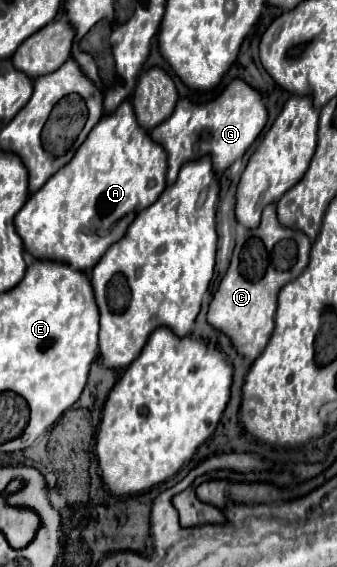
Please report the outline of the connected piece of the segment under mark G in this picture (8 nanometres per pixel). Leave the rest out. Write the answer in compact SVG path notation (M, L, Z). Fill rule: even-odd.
M240 78L232 80L230 86L226 86L226 90L212 102L194 104L188 98L180 100L174 114L150 132L150 138L160 144L168 156L166 184L172 186L176 182L182 164L198 160L202 156L210 156L214 172L222 174L252 146L252 142L262 132L266 120L268 114L260 94Z

